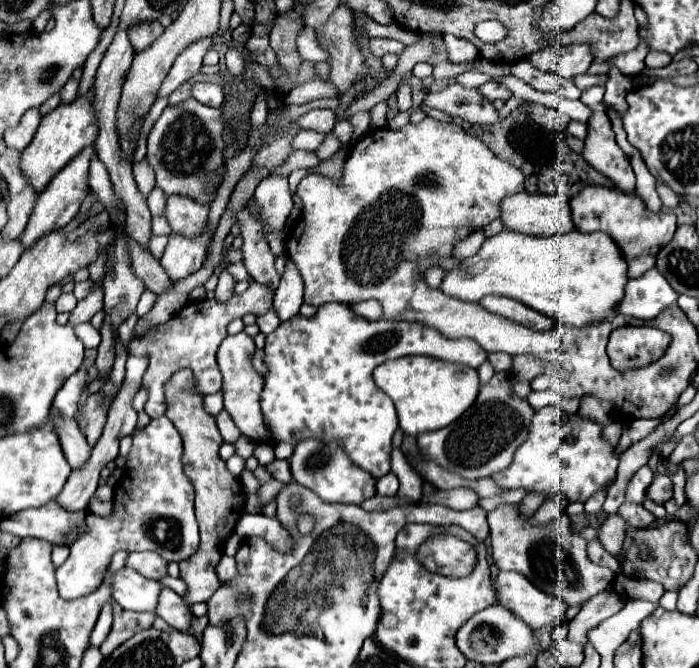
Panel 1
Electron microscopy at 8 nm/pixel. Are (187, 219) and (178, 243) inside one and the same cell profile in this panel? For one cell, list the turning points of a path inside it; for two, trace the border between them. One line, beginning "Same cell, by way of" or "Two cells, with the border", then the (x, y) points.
Two cells, with the border (172, 232), (183, 233), (183, 235), (194, 237), (198, 234), (201, 234), (201, 231), (206, 227), (207, 224)

